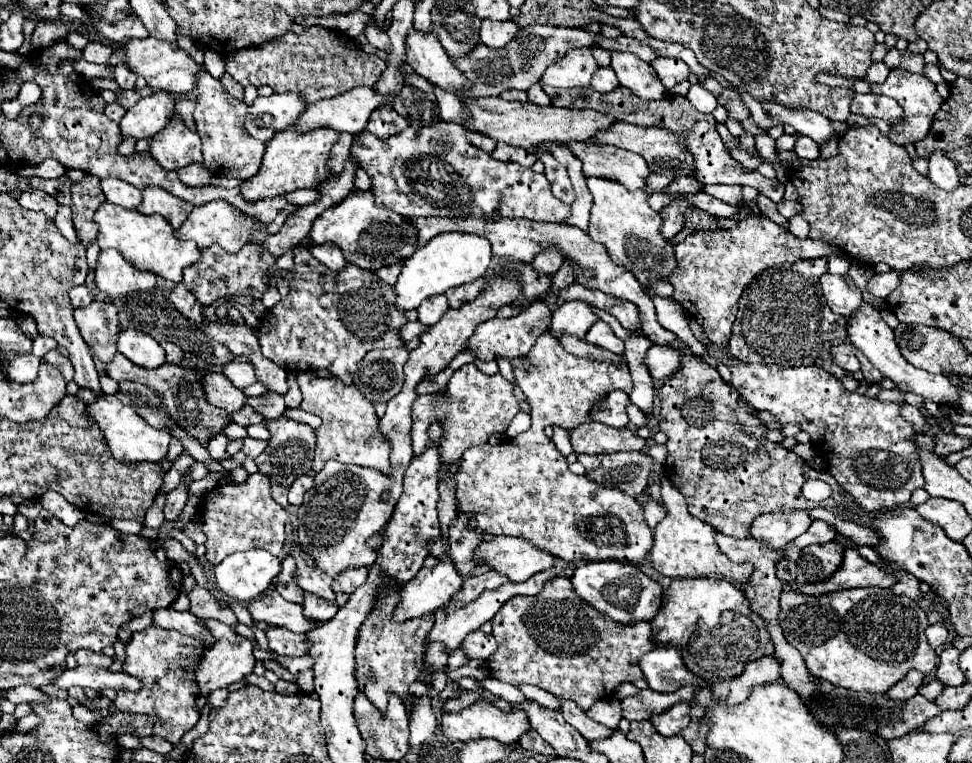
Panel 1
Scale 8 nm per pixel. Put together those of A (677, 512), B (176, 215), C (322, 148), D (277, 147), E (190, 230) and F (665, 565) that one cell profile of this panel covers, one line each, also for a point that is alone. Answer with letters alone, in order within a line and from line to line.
A F
B
C D
E

